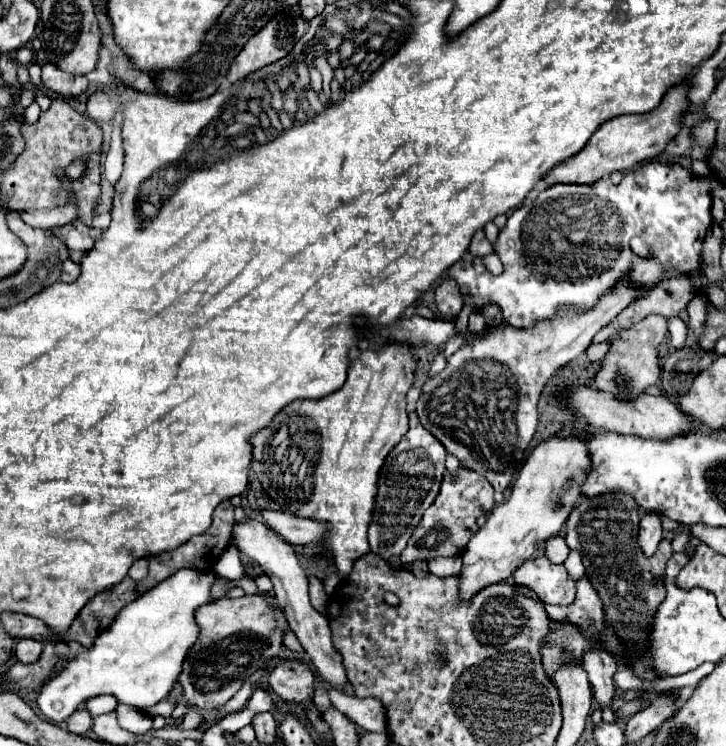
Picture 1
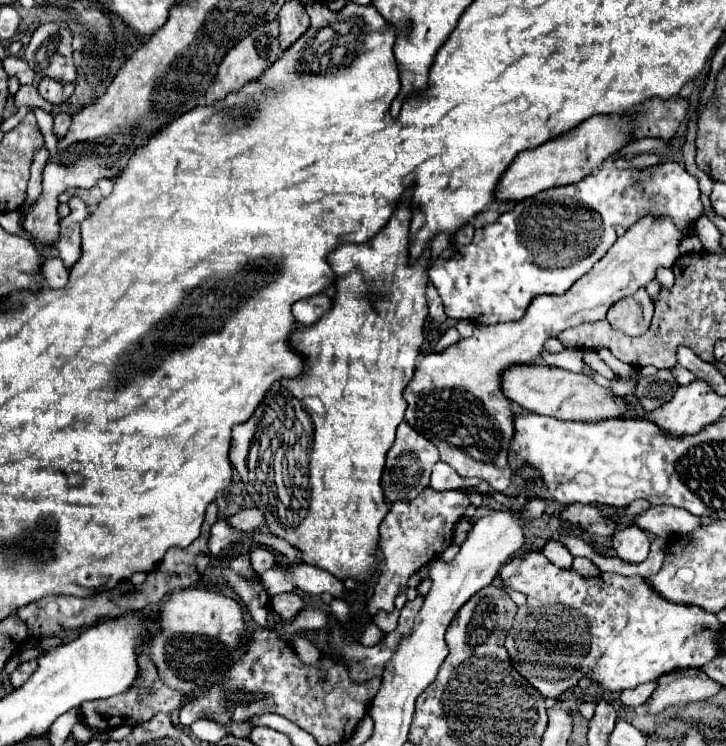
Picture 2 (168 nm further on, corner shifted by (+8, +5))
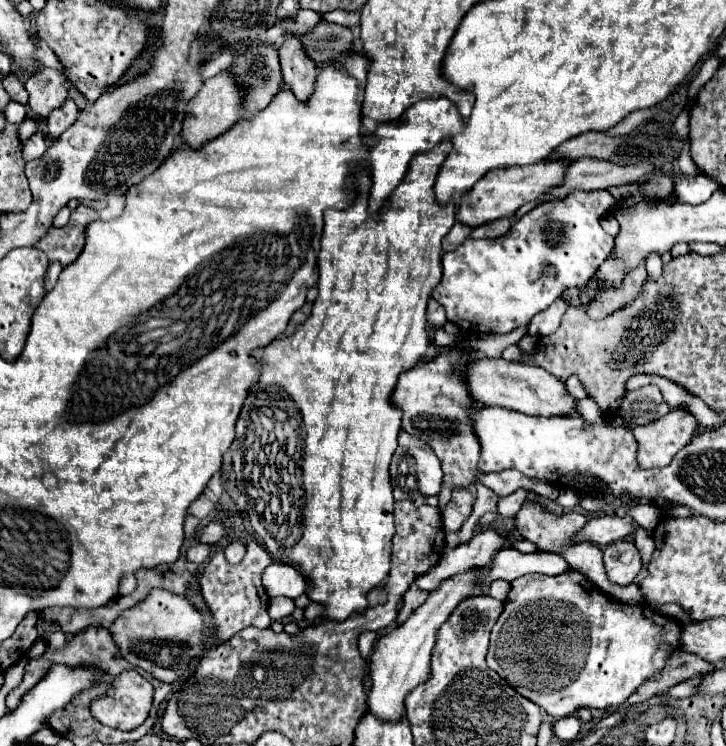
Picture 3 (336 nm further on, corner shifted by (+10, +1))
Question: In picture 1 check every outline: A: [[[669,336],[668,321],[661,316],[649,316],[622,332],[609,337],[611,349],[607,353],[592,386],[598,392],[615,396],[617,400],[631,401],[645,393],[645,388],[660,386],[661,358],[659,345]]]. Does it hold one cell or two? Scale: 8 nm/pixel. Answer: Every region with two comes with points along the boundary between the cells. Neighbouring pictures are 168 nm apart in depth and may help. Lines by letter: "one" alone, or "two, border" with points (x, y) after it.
A: one

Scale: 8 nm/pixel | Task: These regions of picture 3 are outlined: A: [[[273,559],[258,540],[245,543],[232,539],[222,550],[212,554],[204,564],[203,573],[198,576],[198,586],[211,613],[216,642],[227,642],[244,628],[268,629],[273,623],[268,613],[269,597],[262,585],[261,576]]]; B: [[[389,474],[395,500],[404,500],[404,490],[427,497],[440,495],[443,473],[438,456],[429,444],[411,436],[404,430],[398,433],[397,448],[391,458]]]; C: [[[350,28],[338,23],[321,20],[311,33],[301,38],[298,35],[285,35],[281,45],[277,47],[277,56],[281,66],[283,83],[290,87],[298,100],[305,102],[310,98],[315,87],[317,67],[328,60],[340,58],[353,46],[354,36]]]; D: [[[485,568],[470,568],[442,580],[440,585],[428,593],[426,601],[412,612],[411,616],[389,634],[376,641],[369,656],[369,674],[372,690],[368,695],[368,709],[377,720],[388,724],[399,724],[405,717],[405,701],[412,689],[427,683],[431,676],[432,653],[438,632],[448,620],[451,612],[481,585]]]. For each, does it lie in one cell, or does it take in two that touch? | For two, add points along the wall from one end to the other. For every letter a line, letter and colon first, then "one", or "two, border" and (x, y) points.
A: two, border (247, 543), (243, 557), (235, 563), (229, 562), (224, 557), (222, 549)
B: one
C: two, border (302, 38), (300, 44), (303, 50), (318, 65)
D: one

